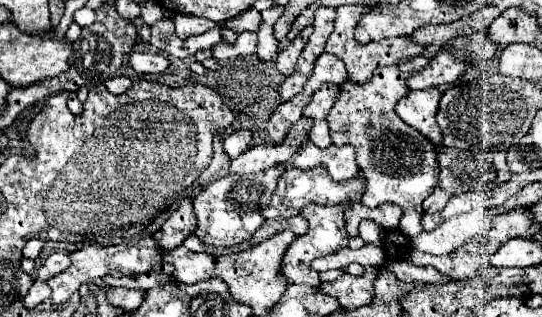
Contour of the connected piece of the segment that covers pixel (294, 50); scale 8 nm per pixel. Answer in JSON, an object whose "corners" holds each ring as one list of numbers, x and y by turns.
{"corners":[[310,25,310,27,304,27,304,29,300,31,300,35,298,35,298,37,296,37,284,51,278,53,276,65,278,65,278,71,280,71,282,75,290,75,290,73,294,71,294,65,296,65,296,61,298,61,302,49,304,49,308,37,312,35,312,31,314,31,312,25]]}

